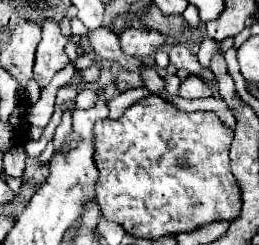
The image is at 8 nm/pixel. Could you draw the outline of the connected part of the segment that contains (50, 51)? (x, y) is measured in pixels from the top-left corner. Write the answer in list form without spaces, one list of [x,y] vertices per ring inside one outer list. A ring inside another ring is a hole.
[[[54,19],[42,21],[42,41],[36,51],[36,65],[34,65],[34,79],[40,87],[47,86],[54,73],[64,69],[70,59],[64,53],[64,45],[68,39],[60,33],[60,25]]]

